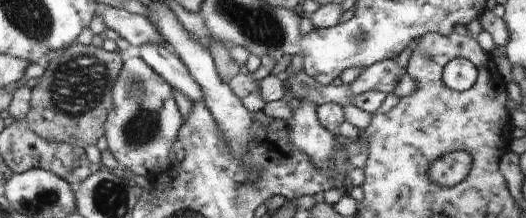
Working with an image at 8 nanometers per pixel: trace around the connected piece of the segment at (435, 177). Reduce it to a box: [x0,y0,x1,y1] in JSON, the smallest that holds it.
[430,151,473,184]

